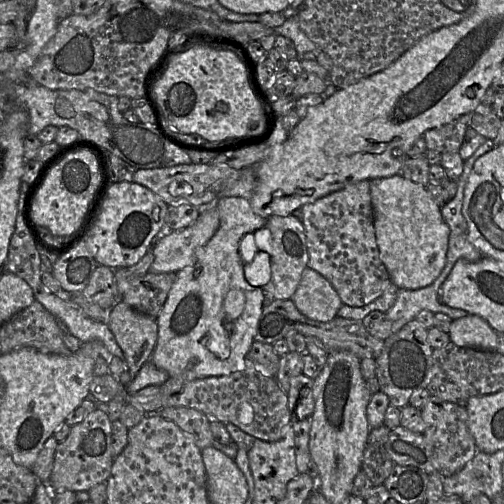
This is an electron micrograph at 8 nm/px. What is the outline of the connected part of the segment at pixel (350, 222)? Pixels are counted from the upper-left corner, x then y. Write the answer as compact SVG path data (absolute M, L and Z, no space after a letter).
M370 180L351 183L303 205L301 209L309 254L308 267L331 283L342 304L362 307L380 297L392 282L376 243Z

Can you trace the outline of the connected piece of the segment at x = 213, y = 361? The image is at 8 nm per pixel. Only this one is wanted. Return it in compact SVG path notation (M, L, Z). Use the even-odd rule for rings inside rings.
M222 197L216 201L220 225L214 236L195 253L195 263L176 273L176 279L169 291L162 311L157 317L158 338L153 352L152 363L165 370L169 376L182 376L188 380L211 376L225 376L238 370L255 341L258 324L263 311L264 291L251 285L244 271L240 254L240 242L247 233L254 233L266 226L267 219L257 215L249 201L243 197ZM233 289L245 293L246 306L236 319L230 319L224 307L227 294Z

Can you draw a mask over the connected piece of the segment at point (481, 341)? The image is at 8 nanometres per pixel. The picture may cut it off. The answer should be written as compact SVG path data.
M473 314L452 320L448 335L458 347L481 350L495 350L500 337L485 319Z

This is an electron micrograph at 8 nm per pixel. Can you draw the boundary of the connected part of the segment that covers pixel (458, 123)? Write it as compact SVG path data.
M459 119L436 128L427 130L422 138L427 149L439 153L458 153L468 126Z

